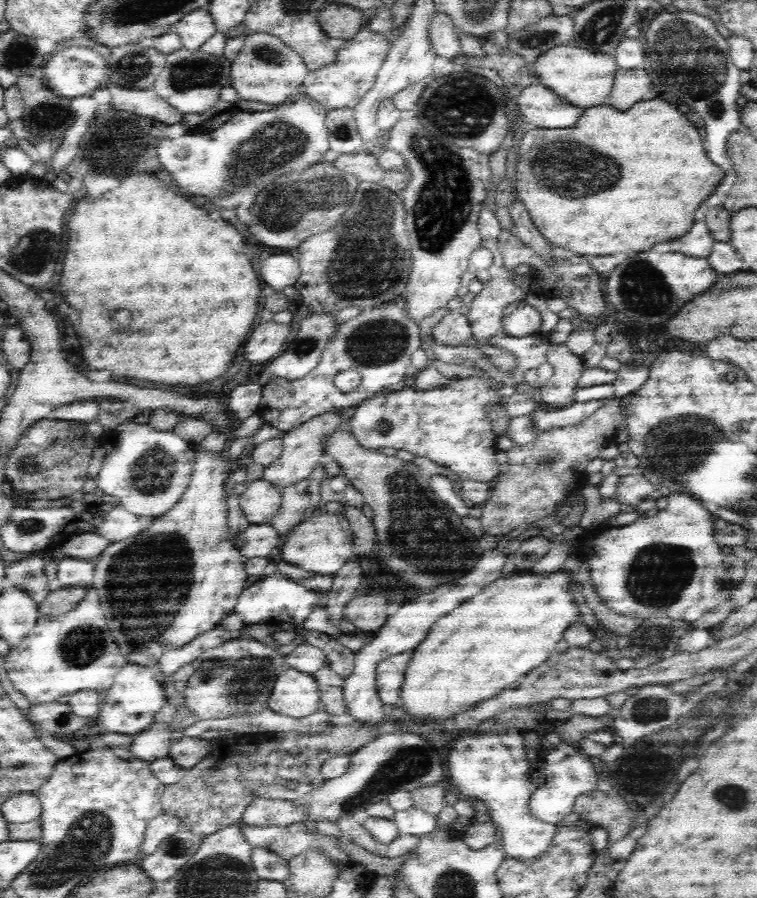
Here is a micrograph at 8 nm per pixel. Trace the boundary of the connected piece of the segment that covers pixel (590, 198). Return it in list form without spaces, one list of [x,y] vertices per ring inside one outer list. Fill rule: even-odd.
[[[660,98],[646,100],[646,102],[638,102],[638,104],[634,104],[626,112],[620,112],[620,110],[608,106],[608,104],[583,109],[582,116],[570,128],[529,129],[519,144],[517,161],[515,162],[515,189],[520,200],[527,208],[529,215],[532,217],[536,228],[544,235],[547,241],[554,242],[556,246],[562,246],[566,250],[572,250],[574,254],[583,257],[608,256],[614,255],[614,252],[628,252],[628,250],[646,252],[648,248],[656,246],[658,242],[670,242],[670,240],[682,238],[692,228],[694,214],[696,214],[698,206],[718,188],[718,184],[722,182],[722,178],[724,178],[724,172],[720,168],[716,168],[716,164],[712,164],[708,160],[706,150],[702,148],[702,138],[700,138],[698,130],[694,128],[694,124],[688,121],[684,113],[678,110],[677,107],[668,104],[668,102],[664,102],[664,100],[660,100]]]

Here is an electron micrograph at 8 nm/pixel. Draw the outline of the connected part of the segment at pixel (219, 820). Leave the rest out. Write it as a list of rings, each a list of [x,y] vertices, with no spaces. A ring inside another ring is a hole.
[[[354,720],[350,725],[336,725],[323,733],[267,732],[268,736],[230,736],[214,742],[212,752],[194,768],[188,769],[179,783],[168,785],[161,796],[162,814],[174,816],[181,821],[181,828],[196,835],[210,836],[228,826],[239,826],[244,810],[256,797],[298,801],[305,794],[318,788],[324,776],[321,766],[328,759],[342,754],[353,754],[376,737],[402,731],[404,720],[386,720],[378,724],[365,724]]]

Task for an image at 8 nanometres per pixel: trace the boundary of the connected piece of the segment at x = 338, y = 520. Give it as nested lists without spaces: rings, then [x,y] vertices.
[[[322,513],[295,526],[280,545],[279,560],[319,575],[334,576],[352,556],[353,534],[348,519],[342,514]]]

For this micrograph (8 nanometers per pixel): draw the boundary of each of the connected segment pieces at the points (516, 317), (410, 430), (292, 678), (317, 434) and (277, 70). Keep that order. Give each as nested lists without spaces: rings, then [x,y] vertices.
[[[525,299],[519,301],[516,309],[500,320],[503,332],[511,338],[531,336],[539,332],[542,325],[542,316],[539,311],[526,303]]]
[[[470,376],[468,378],[456,378],[446,386],[433,390],[416,391],[412,388],[384,394],[363,401],[357,406],[354,416],[349,419],[351,433],[354,438],[367,449],[396,448],[406,450],[414,457],[430,458],[436,464],[446,467],[458,477],[458,482],[484,482],[494,484],[499,478],[496,453],[498,434],[493,431],[490,412],[496,404],[505,404],[505,398],[497,394],[486,377]]]
[[[285,668],[277,676],[267,706],[276,714],[304,718],[318,711],[320,684],[314,675]]]
[[[326,412],[324,415],[314,416],[305,420],[300,426],[289,430],[281,438],[283,440],[283,451],[275,464],[264,470],[264,479],[276,486],[294,485],[298,481],[308,479],[319,464],[320,456],[326,452],[327,440],[340,432],[342,426],[340,412]]]
[[[256,33],[246,39],[238,56],[231,61],[229,86],[234,87],[242,100],[282,106],[294,98],[294,92],[302,86],[307,71],[302,57],[276,36]]]

